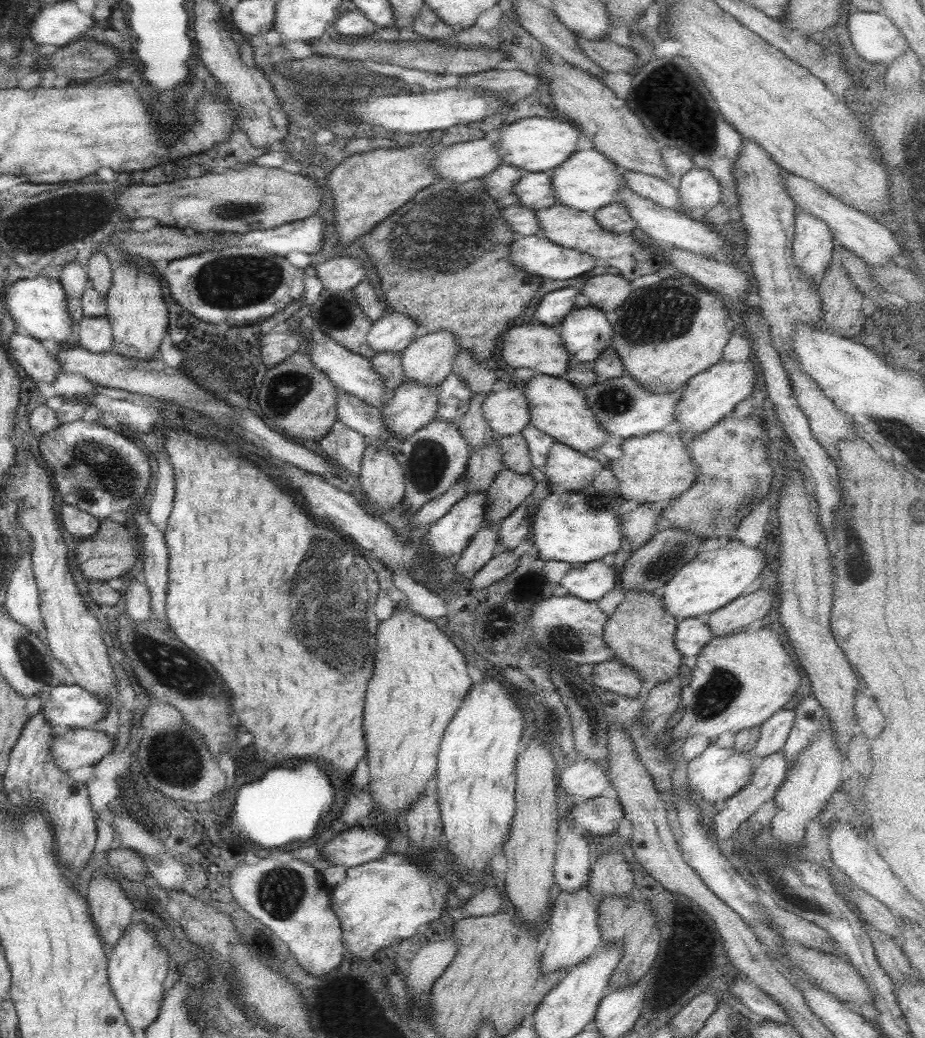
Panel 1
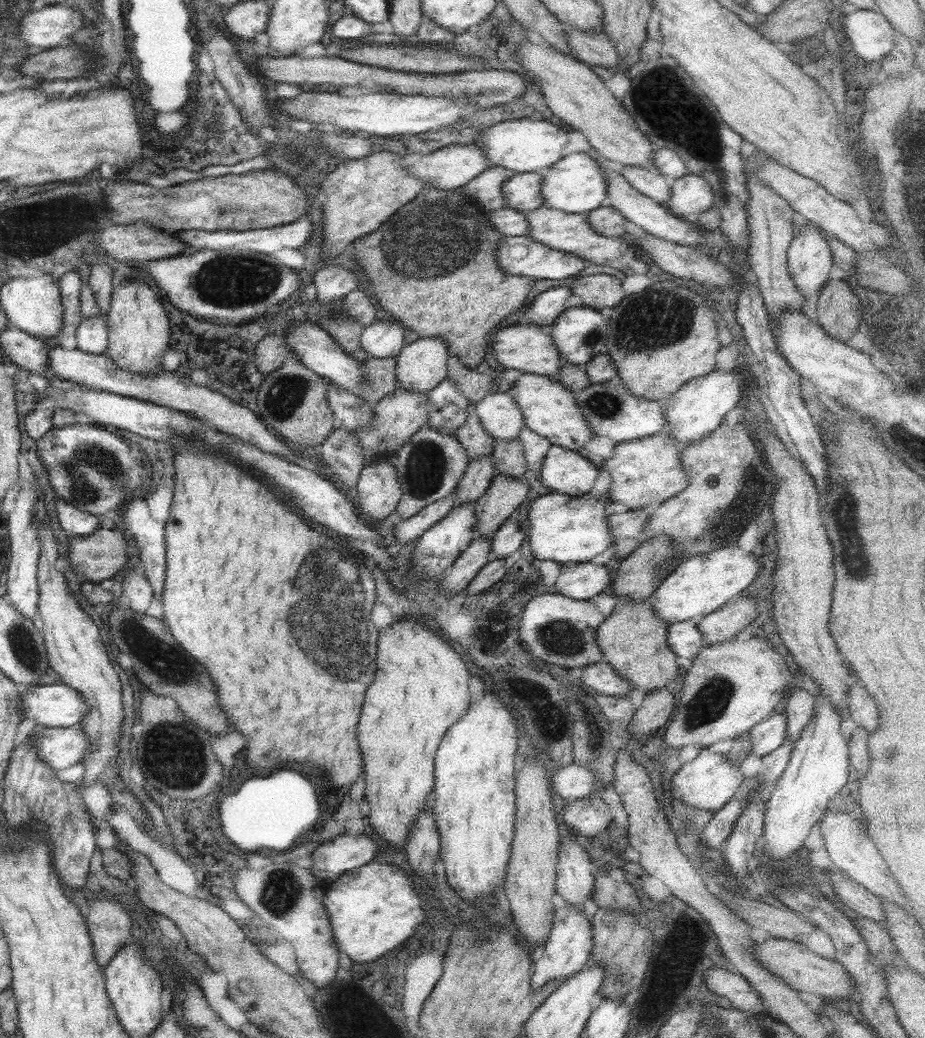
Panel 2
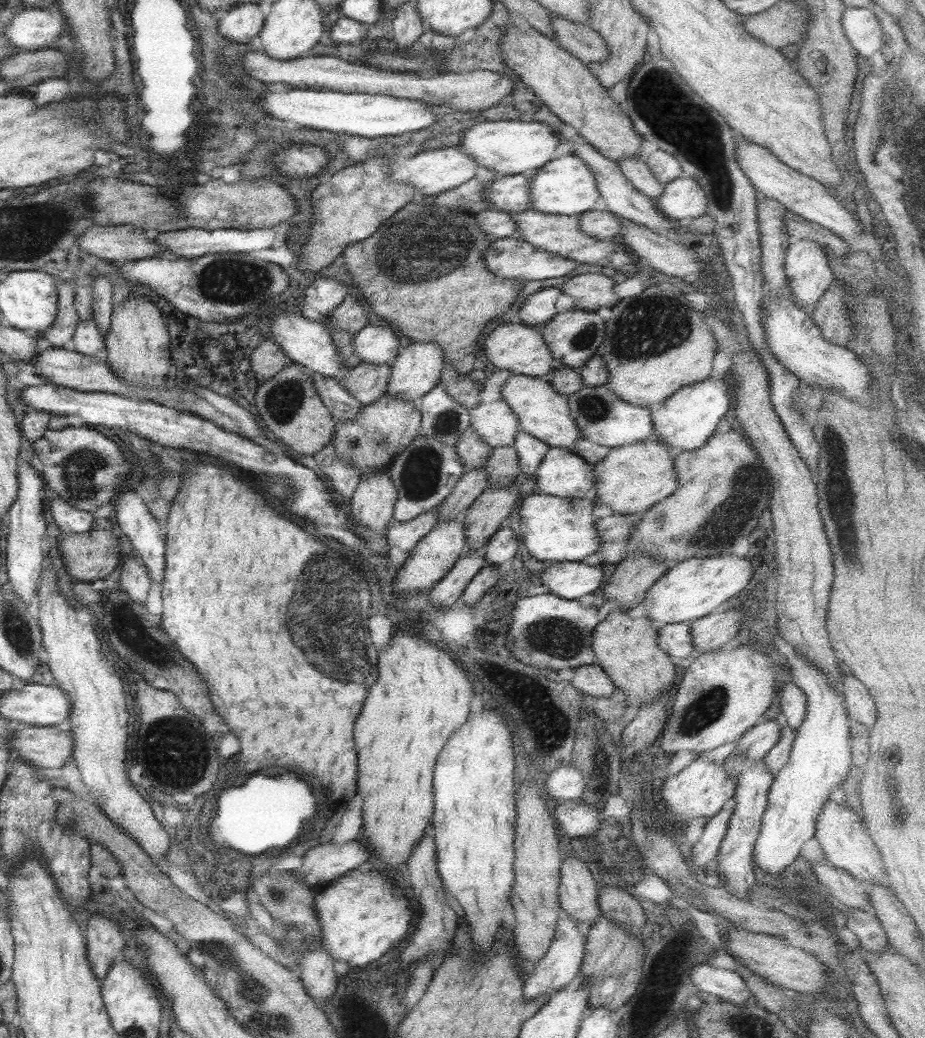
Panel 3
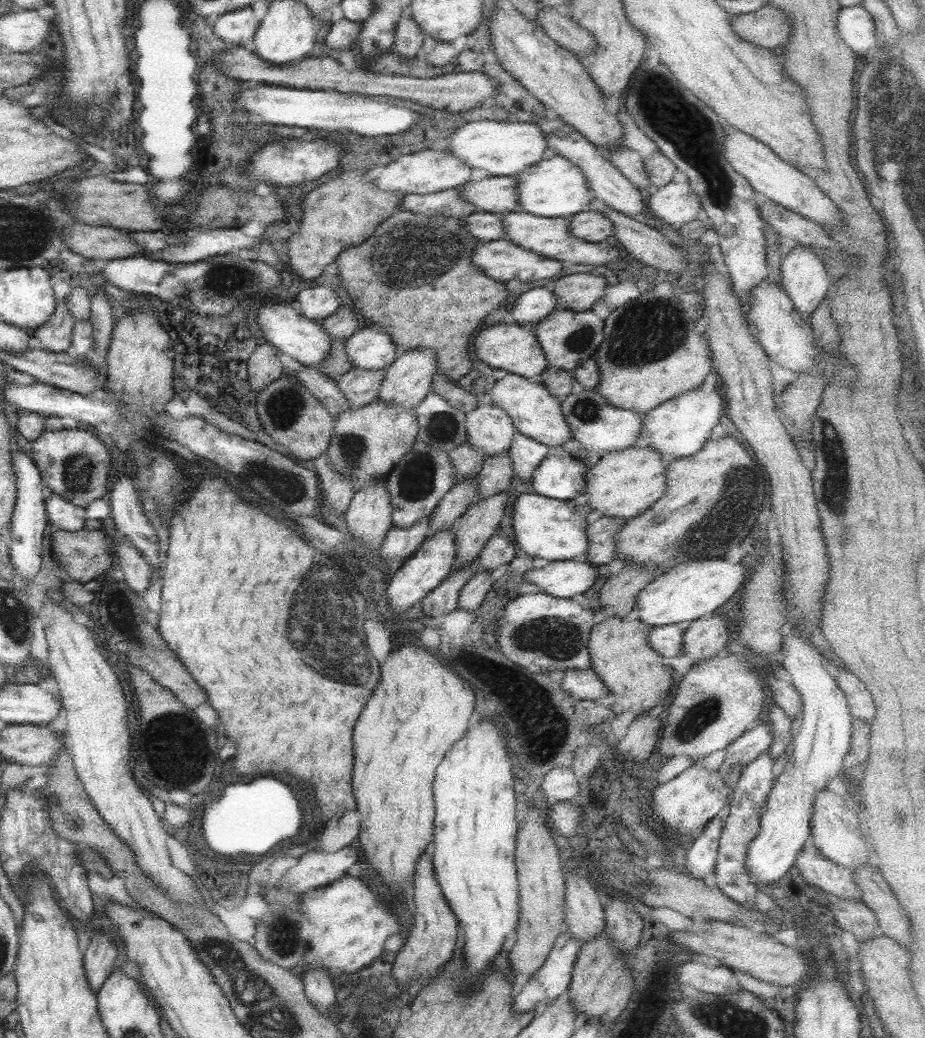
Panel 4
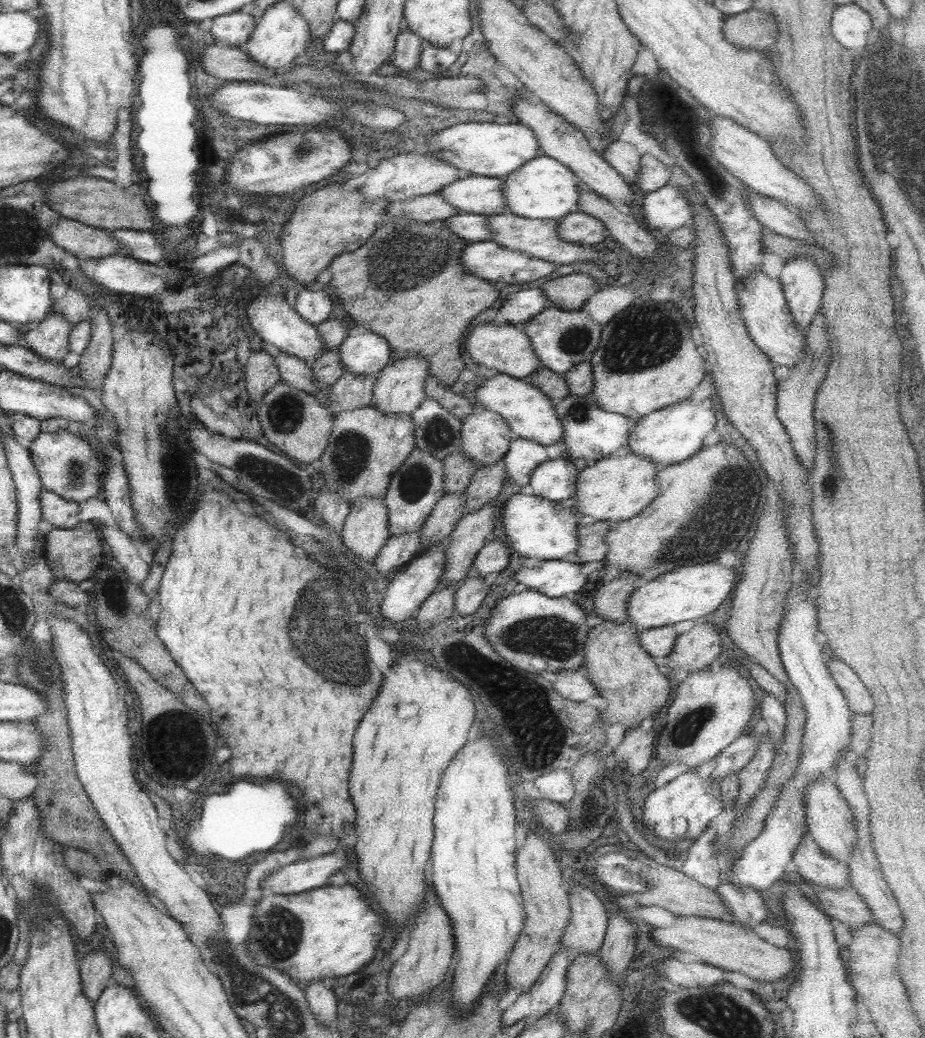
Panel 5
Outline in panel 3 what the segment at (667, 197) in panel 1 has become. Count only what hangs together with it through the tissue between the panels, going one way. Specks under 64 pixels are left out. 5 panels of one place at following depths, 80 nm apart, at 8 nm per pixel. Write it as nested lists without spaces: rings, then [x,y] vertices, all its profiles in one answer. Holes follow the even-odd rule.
[[[631,157],[619,160],[617,166],[622,175],[636,188],[641,194],[651,199],[656,199],[661,194],[665,184],[659,184],[659,181],[651,174],[649,168],[639,157]]]

